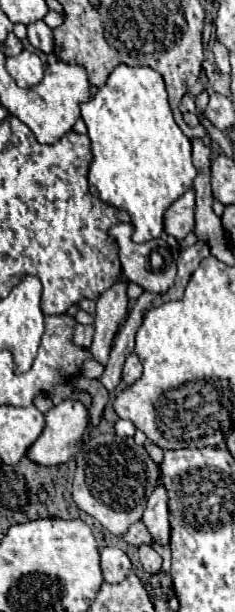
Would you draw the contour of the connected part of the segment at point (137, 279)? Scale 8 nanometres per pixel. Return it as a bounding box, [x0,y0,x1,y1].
[109,223,177,295]

